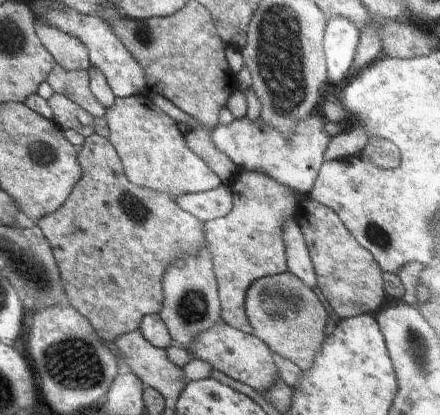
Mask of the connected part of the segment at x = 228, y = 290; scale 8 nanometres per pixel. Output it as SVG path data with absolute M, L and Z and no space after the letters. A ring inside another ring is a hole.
M237 172L229 189L233 200L230 214L206 221L204 234L212 252L222 308L221 320L236 330L253 335L254 330L244 312L246 292L259 278L289 271L282 226L296 214L300 204L296 202L295 190L274 182L264 172Z

